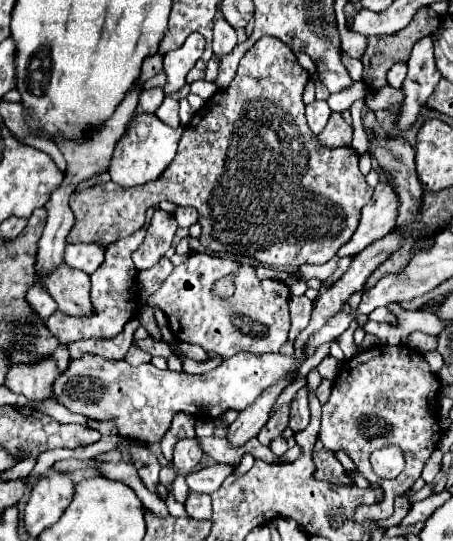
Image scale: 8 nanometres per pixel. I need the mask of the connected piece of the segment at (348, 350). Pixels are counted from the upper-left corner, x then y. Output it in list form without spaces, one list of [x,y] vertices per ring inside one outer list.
[[[352,323],[352,326],[350,326],[350,328],[341,334],[336,340],[347,360],[358,354],[358,347],[353,338],[355,327],[358,327],[358,325],[356,323]]]

